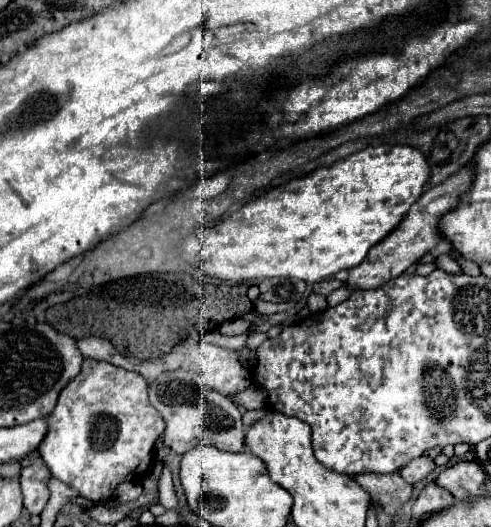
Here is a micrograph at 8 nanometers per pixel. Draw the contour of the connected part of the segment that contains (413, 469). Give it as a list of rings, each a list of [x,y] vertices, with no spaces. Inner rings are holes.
[[[422,455],[422,457],[412,459],[408,465],[404,465],[402,471],[400,471],[400,475],[402,475],[408,483],[418,483],[418,481],[422,481],[434,467],[436,467],[434,461],[432,461],[430,457],[426,457],[426,455]]]

